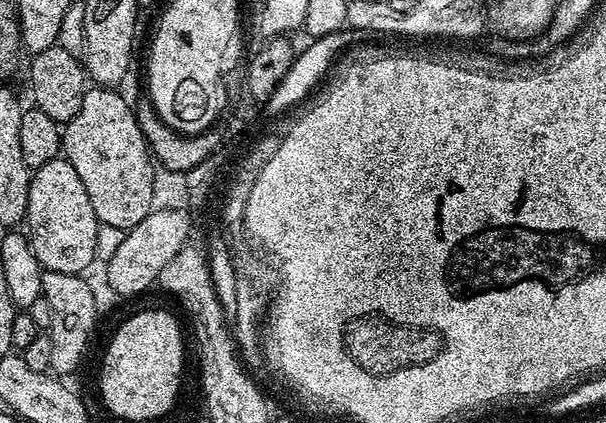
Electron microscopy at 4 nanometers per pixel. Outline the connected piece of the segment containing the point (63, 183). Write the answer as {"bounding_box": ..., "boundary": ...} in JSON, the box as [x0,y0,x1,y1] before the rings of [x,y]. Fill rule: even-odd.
{"bounding_box":[25,158,97,276],"boundary":[[[64,158],[52,160],[47,162],[47,166],[32,173],[25,220],[27,225],[29,224],[29,228],[27,227],[29,244],[33,247],[35,258],[44,271],[75,276],[84,273],[86,271],[84,268],[97,260],[97,215],[95,210],[91,210],[91,198],[87,198],[87,190],[83,187],[79,174],[75,174],[75,166],[71,166],[68,160]]]}

